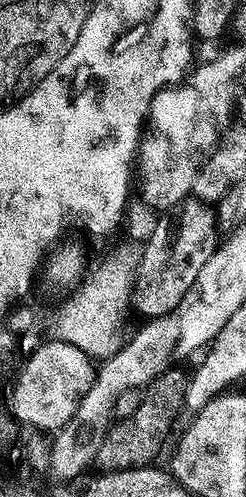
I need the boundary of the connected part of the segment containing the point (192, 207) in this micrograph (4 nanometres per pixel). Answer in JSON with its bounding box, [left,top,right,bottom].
[129,201,216,320]

